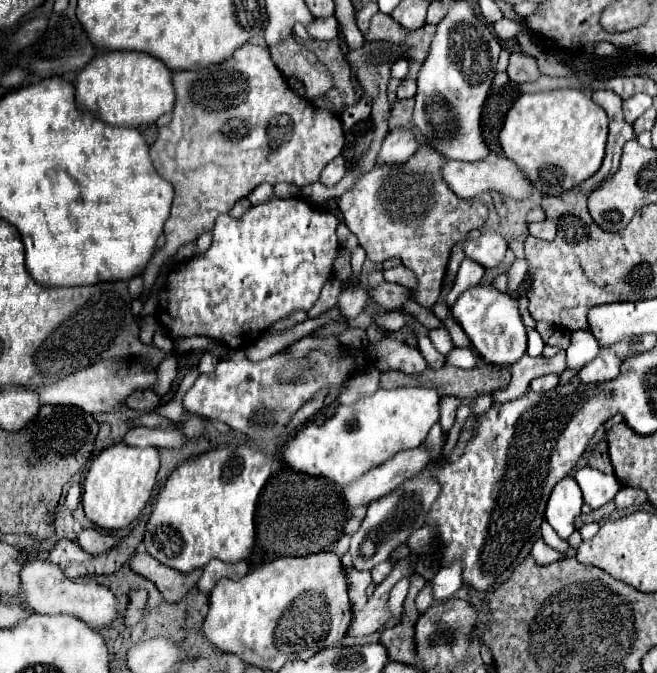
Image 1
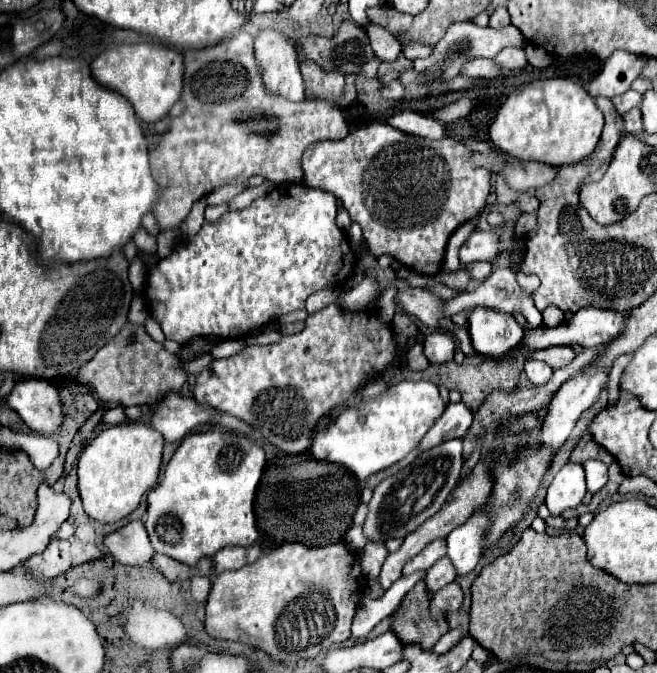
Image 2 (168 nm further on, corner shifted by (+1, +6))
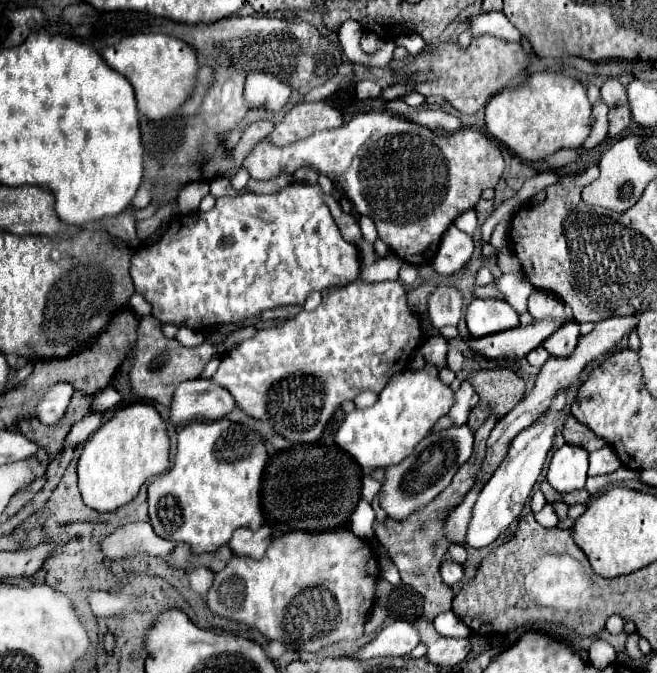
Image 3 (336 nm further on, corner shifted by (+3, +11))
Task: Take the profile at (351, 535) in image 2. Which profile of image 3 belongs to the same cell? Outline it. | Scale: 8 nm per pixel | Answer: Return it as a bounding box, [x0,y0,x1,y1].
[349,499,375,541]

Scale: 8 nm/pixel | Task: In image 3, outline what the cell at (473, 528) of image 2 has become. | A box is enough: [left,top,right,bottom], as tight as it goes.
[465,413,561,549]

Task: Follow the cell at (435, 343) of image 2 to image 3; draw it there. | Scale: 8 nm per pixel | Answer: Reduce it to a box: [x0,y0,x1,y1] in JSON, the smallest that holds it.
[423,335,447,369]

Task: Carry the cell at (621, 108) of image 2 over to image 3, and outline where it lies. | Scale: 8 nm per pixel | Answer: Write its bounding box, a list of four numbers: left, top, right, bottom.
[601,79,627,107]

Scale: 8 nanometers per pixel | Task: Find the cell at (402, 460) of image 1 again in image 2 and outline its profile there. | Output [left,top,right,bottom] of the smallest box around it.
[415,402,473,454]

